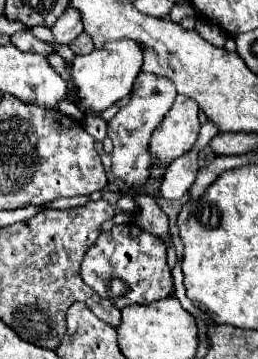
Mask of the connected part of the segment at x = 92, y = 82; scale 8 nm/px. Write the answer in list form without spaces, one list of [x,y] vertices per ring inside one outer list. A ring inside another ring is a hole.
[[[131,39],[121,41],[109,41],[103,49],[93,49],[87,55],[77,55],[73,59],[73,83],[79,91],[79,109],[93,109],[101,113],[103,109],[111,107],[113,103],[121,101],[131,93],[133,81],[137,73],[141,71],[143,63],[143,51],[139,43],[133,43]]]

